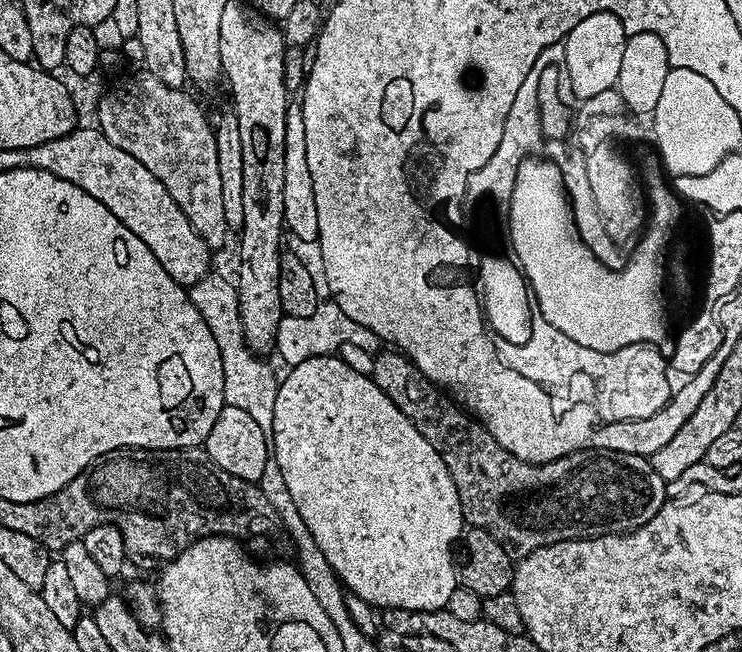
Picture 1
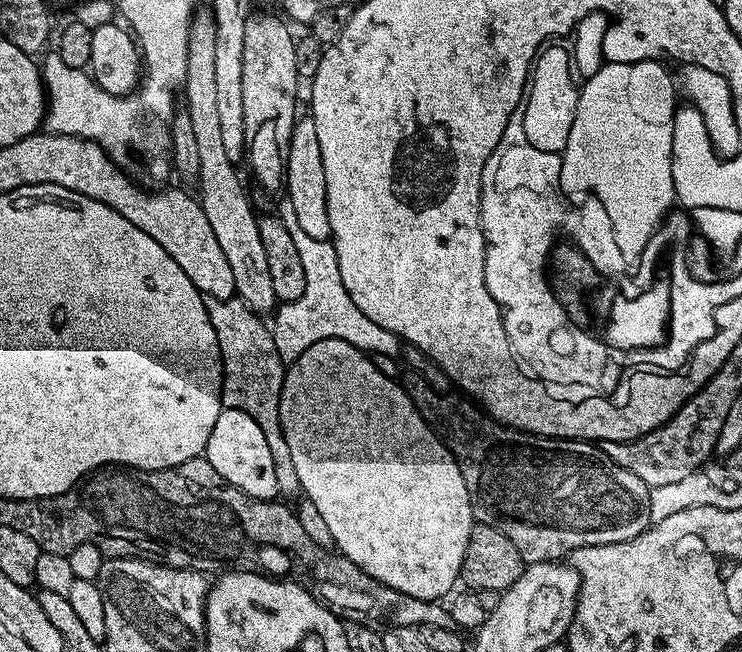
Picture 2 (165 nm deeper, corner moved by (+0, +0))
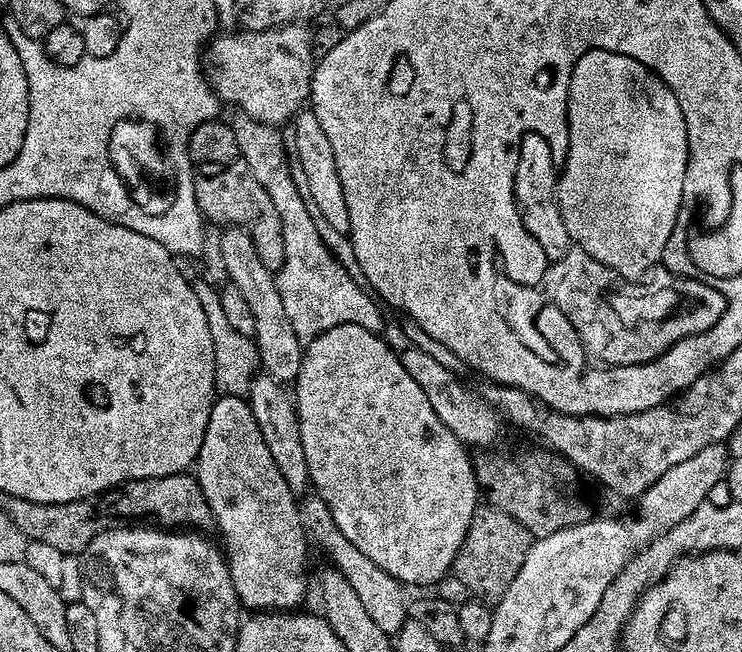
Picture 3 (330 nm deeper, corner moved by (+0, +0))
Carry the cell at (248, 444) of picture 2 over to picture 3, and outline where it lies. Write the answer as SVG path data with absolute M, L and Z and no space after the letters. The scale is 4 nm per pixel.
M221 395L215 401L208 415L208 425L204 431L202 438L202 446L200 447L200 455L194 461L194 476L198 483L202 486L202 495L206 498L206 502L212 511L212 519L214 521L215 531L220 531L220 536L224 539L222 543L222 551L228 561L228 569L230 570L230 578L234 582L234 590L236 597L239 598L241 605L248 610L275 610L278 612L286 612L296 610L301 607L300 604L304 600L304 591L307 590L308 584L304 581L304 563L308 560L309 541L306 539L306 533L302 522L300 521L300 506L298 496L291 492L286 482L283 481L282 475L278 472L278 467L273 461L266 445L262 440L262 432L259 430L258 422L255 421L254 414L251 412L251 406L247 399L238 396Z

